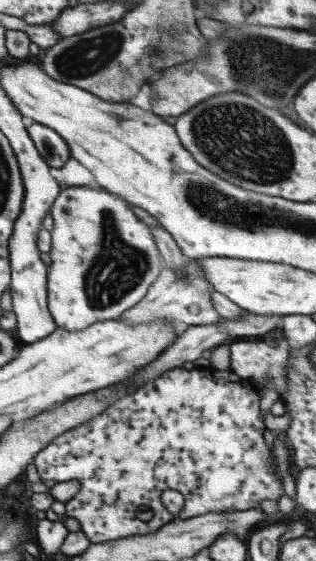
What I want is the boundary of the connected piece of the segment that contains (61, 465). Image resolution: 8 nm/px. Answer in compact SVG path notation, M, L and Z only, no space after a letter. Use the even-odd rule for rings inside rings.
M208 366L188 371L179 367L118 399L90 422L66 431L46 445L34 463L46 483L78 480L82 484L76 496L65 503L66 516L79 521L81 530L92 543L154 534L176 519L225 513L230 508L238 511L260 509L264 500L275 501L285 494L285 486L274 474L272 452L264 440L266 426L261 398L251 379L230 369L220 371ZM166 490L177 490L183 494L184 506L177 515L170 513L162 502L162 492ZM142 506L153 511L151 520L138 518L138 510Z

